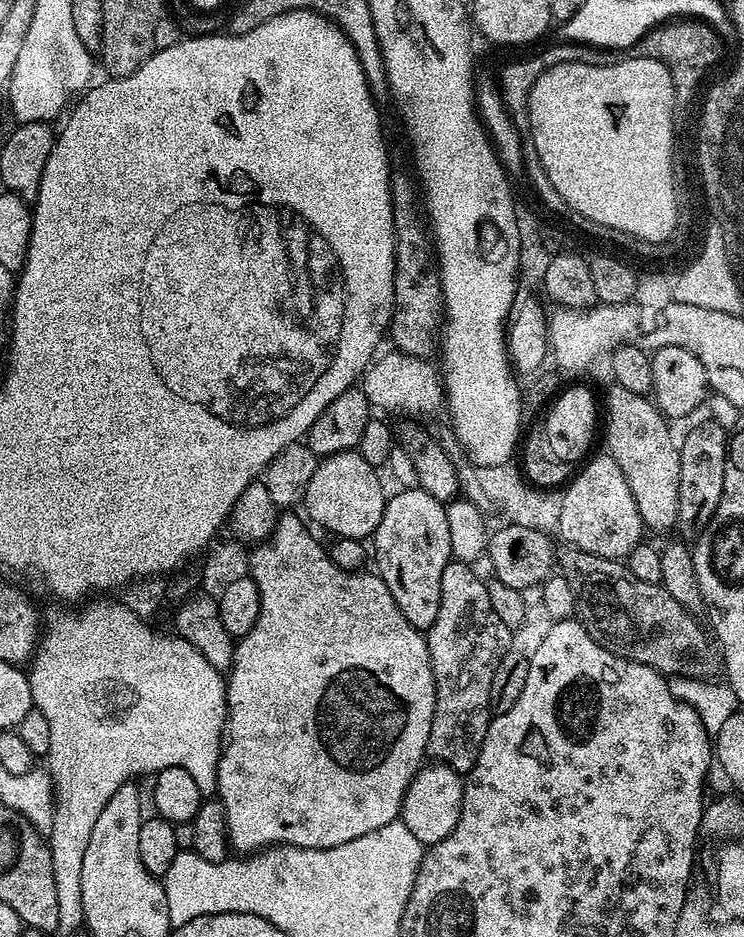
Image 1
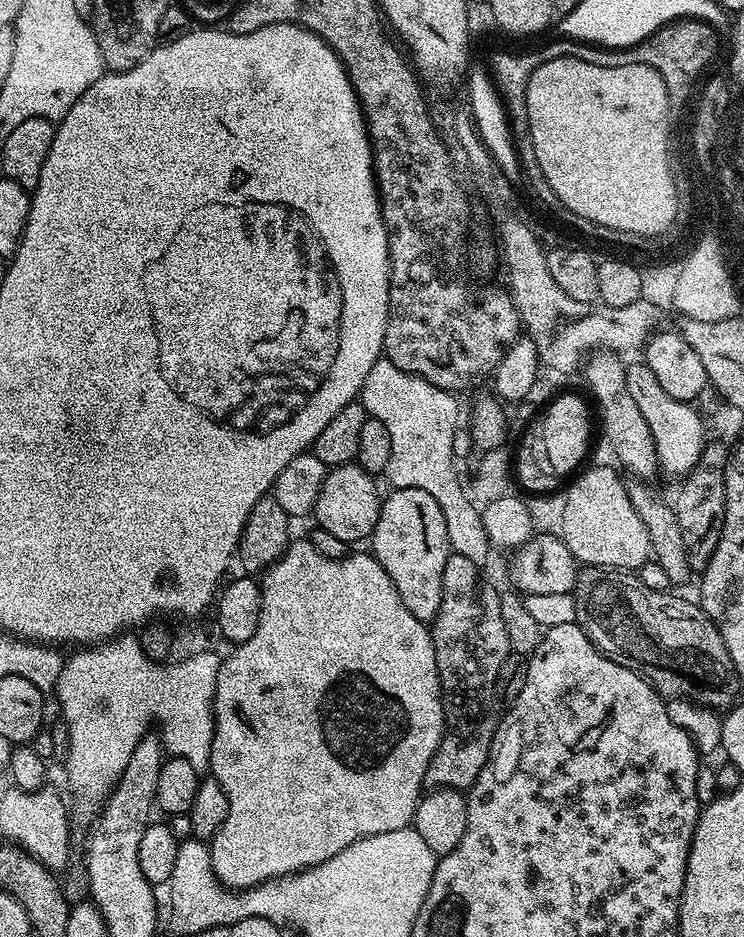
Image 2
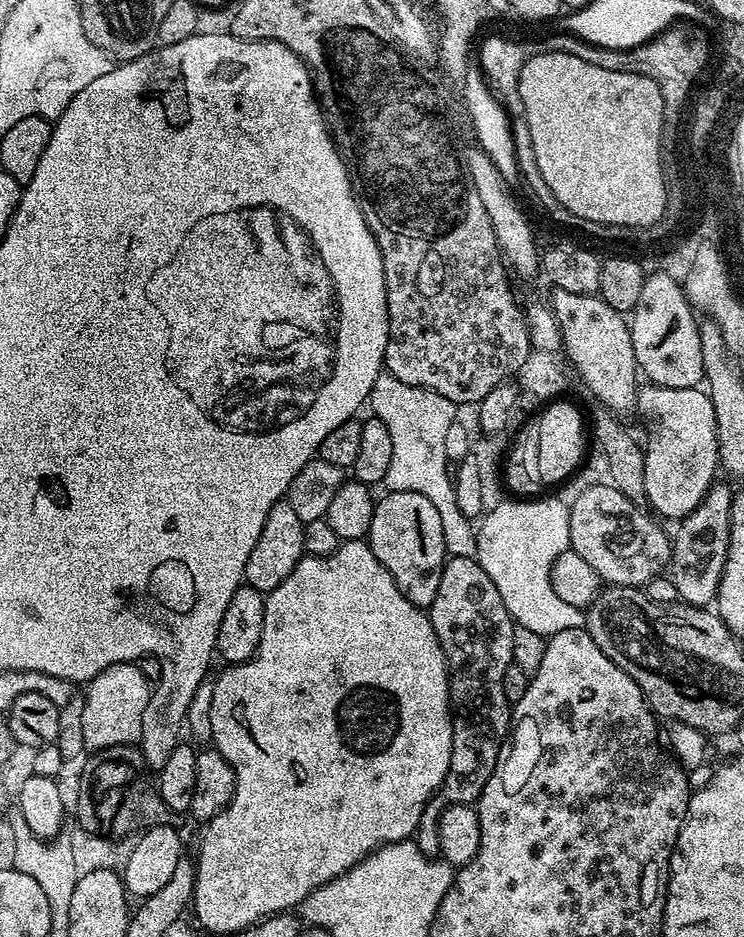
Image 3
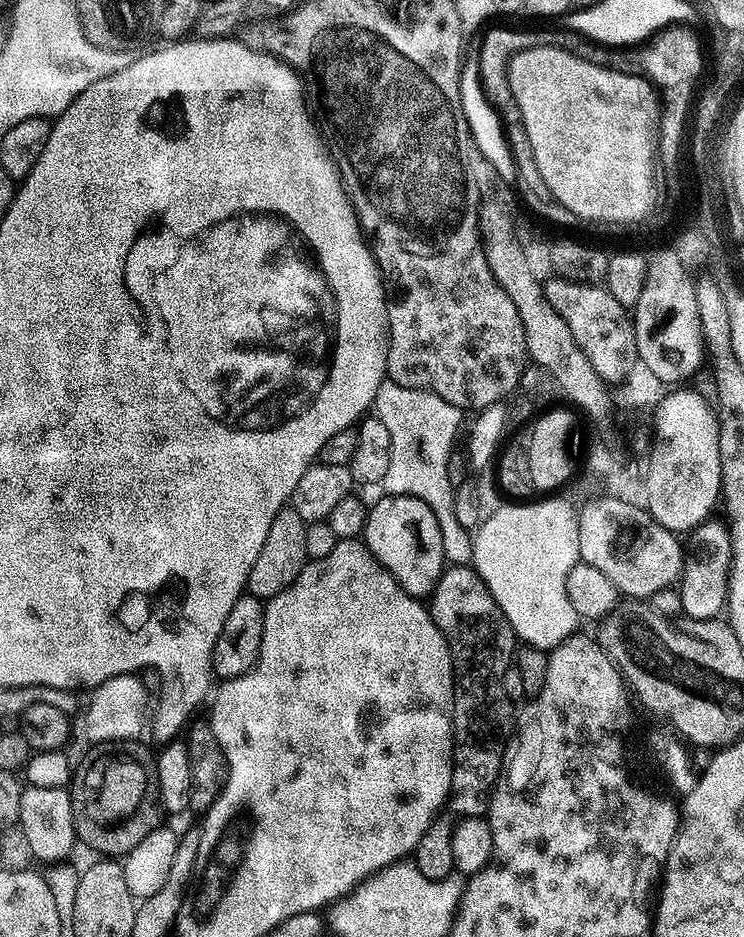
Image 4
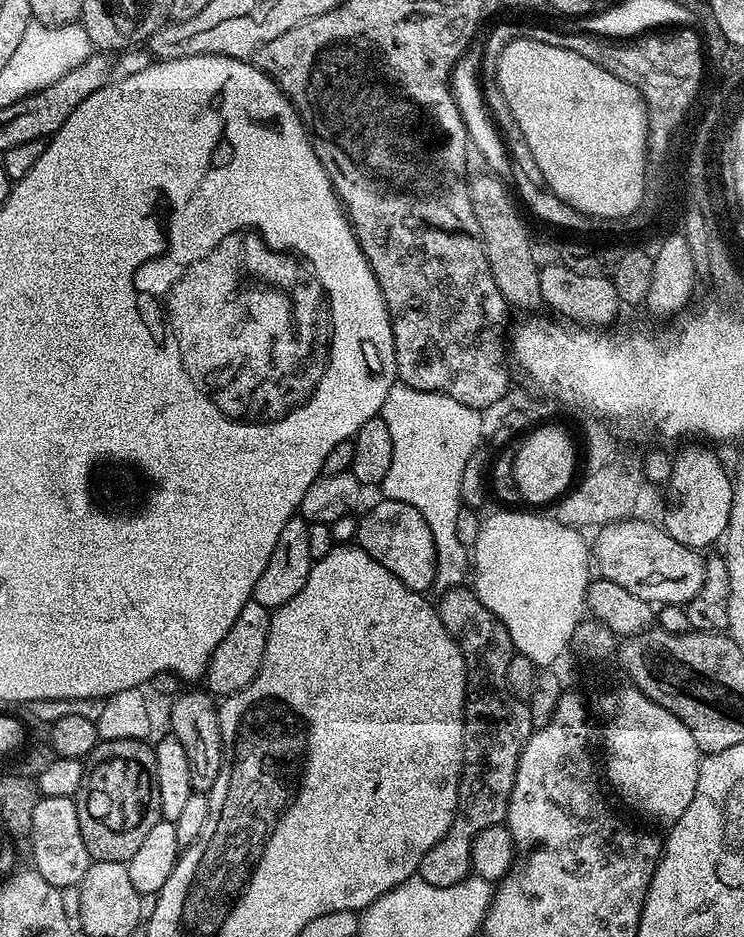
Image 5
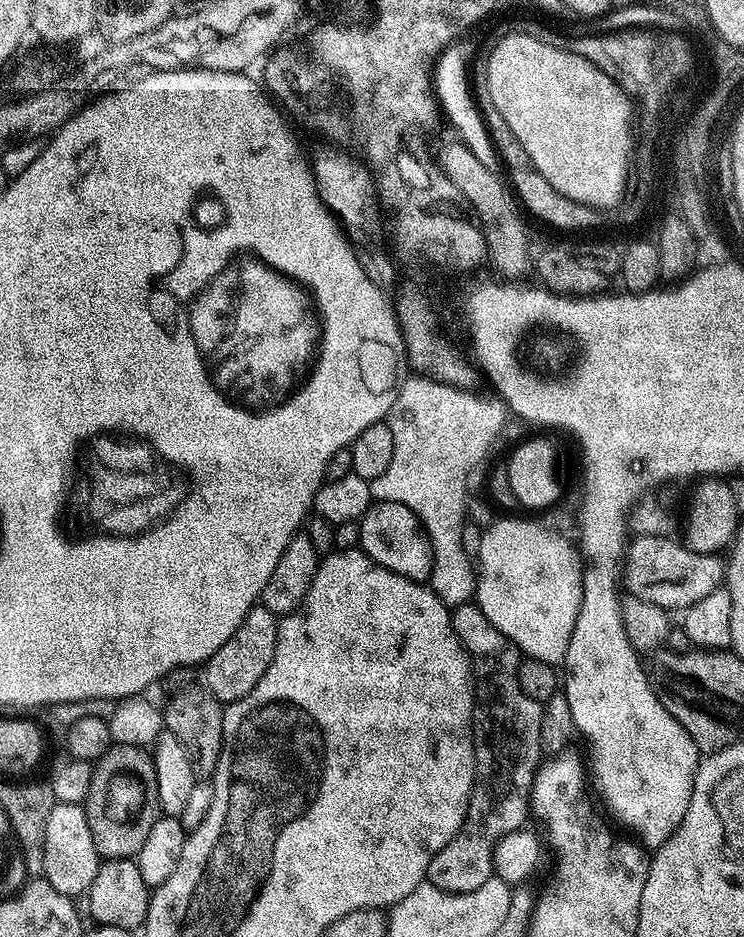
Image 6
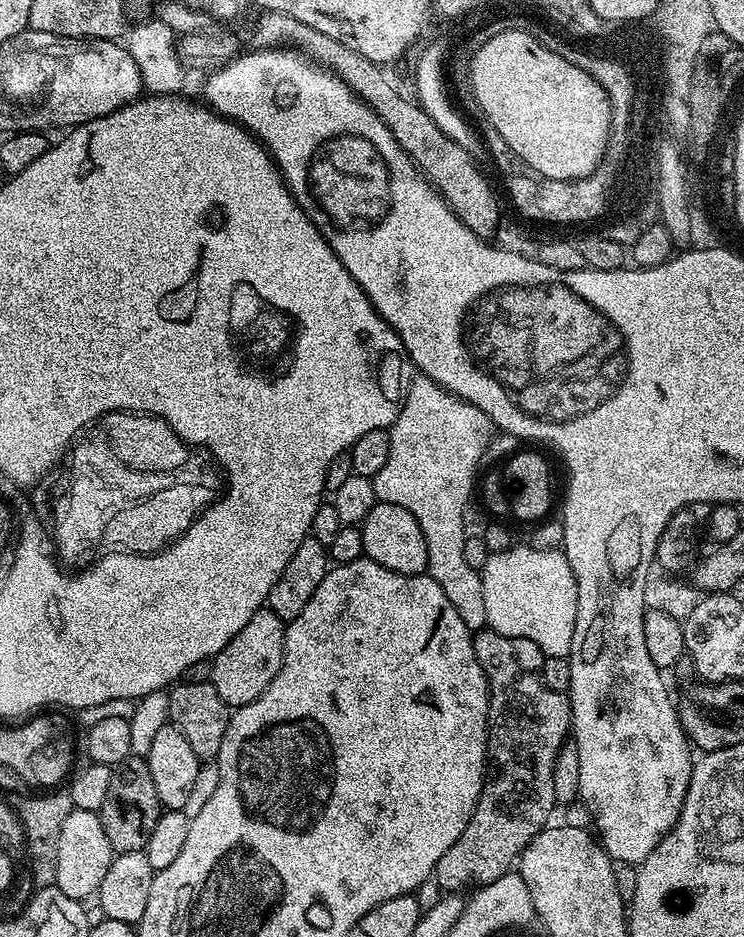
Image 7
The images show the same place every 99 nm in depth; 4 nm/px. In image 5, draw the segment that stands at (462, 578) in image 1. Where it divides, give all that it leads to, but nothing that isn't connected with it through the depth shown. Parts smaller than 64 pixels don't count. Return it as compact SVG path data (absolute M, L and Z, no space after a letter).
M461 586L449 588L444 596L435 605L436 612L440 616L442 626L454 638L454 642L460 648L464 659L464 665L468 671L468 681L464 691L464 773L460 775L460 807L459 819L464 820L473 833L486 830L495 824L504 824L508 818L508 803L512 787L516 781L516 767L520 762L520 756L532 737L534 725L532 722L532 709L525 701L516 699L508 690L506 682L506 666L510 666L510 658L514 654L512 639L502 626L502 622L476 597L471 587Z

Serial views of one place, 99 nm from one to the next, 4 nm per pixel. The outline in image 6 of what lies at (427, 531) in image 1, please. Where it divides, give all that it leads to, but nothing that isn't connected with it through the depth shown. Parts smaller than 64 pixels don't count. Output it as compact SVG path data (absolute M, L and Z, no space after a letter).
M382 500L373 503L371 508L359 520L359 547L374 562L386 566L386 570L394 570L402 578L410 578L421 582L431 581L432 578L432 544L424 533L420 519L406 506L398 502Z

